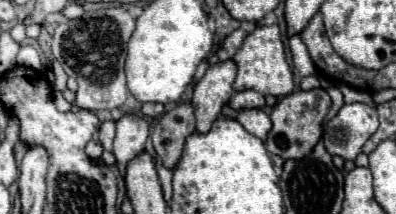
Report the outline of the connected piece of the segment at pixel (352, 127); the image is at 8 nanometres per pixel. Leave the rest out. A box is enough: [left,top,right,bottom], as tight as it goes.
[324,104,378,160]

